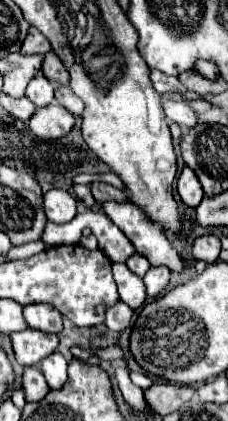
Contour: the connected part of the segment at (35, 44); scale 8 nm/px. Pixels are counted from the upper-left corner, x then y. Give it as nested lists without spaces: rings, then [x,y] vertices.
[[[29,28],[29,34],[21,46],[23,54],[47,54],[51,50],[47,38],[37,30],[37,28]]]

